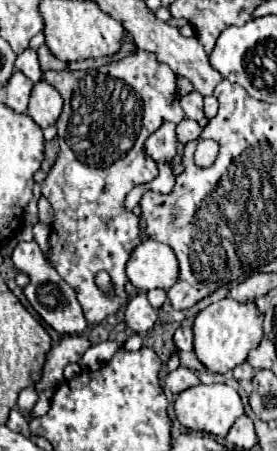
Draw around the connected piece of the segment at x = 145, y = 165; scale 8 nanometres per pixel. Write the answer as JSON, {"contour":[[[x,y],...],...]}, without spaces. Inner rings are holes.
{"contour":[[[135,50],[127,54],[119,62],[111,62],[99,68],[69,72],[69,70],[47,70],[43,76],[45,82],[53,84],[61,98],[65,100],[63,112],[55,124],[57,138],[59,138],[59,156],[41,182],[43,196],[51,202],[55,210],[55,220],[51,224],[49,234],[49,262],[59,272],[59,276],[75,290],[77,300],[85,312],[85,320],[89,326],[103,322],[105,318],[113,316],[121,306],[129,302],[129,294],[125,284],[129,282],[125,276],[125,264],[137,244],[141,244],[141,224],[139,216],[125,210],[125,196],[139,184],[147,184],[157,176],[157,164],[149,160],[143,152],[143,144],[149,134],[153,134],[163,122],[179,124],[185,114],[179,106],[179,92],[177,92],[177,76],[167,66],[157,62],[151,52]],[[105,270],[111,274],[117,296],[107,298],[95,286],[93,278],[95,272]]]}

